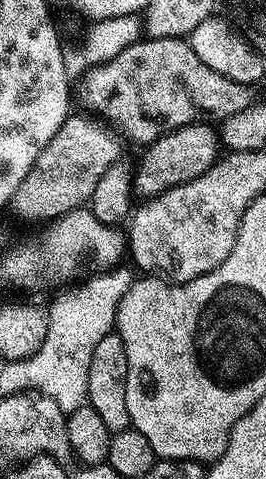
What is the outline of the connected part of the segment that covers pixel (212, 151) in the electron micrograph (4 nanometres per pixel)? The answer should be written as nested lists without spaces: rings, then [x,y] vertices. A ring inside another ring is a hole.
[[[191,123],[174,129],[143,148],[140,160],[136,163],[136,172],[131,172],[132,190],[141,200],[153,199],[155,195],[166,193],[194,177],[202,177],[206,169],[216,164],[222,151],[217,128],[208,123]]]

